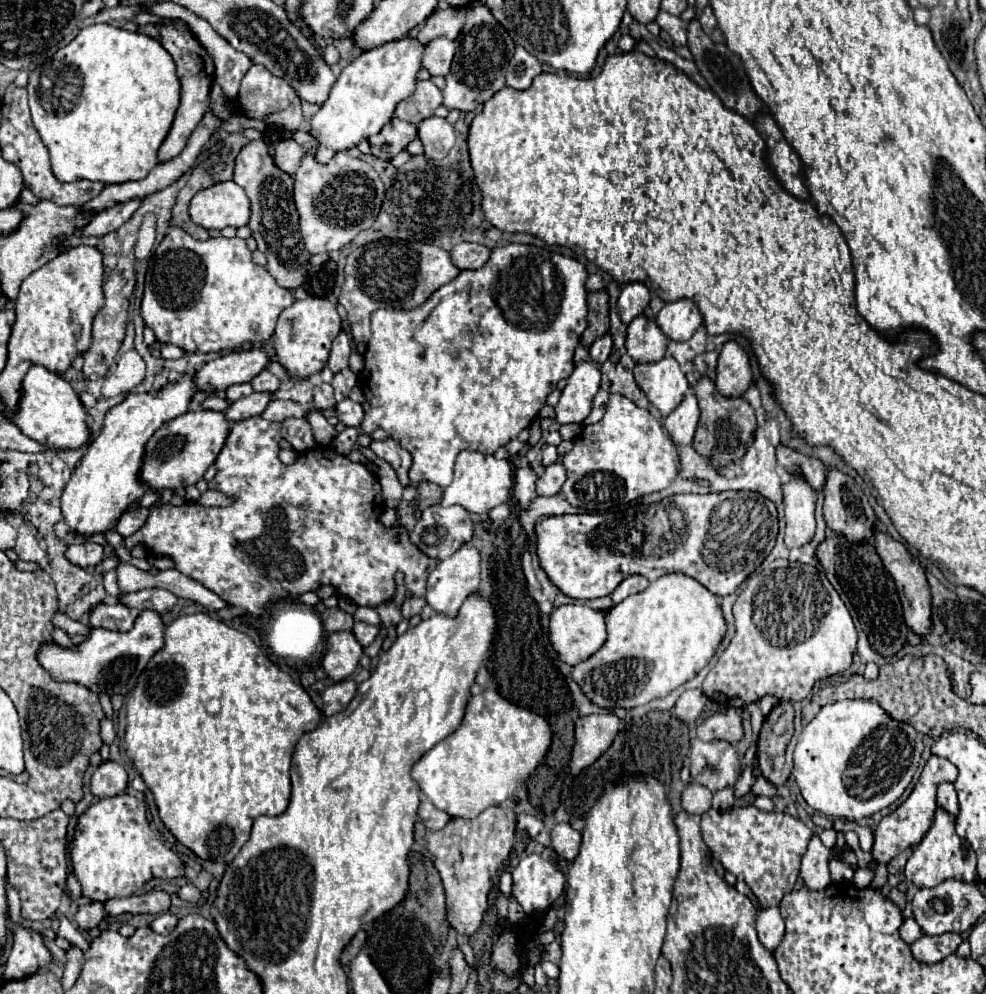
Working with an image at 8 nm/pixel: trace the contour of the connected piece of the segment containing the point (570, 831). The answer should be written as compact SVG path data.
M556 824L552 828L552 848L556 850L558 856L566 860L574 860L578 850L580 850L582 834L576 832L570 824Z

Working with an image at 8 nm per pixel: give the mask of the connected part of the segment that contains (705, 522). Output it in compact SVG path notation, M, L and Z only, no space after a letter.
M726 490L726 492L710 492L710 494L676 494L676 500L662 500L656 504L648 504L648 506L638 506L636 504L636 516L634 518L616 518L614 514L564 514L564 516L548 516L544 520L540 520L534 528L536 532L536 554L540 560L542 570L546 572L546 576L550 578L550 582L566 596L570 598L600 598L600 596L608 596L612 594L612 590L622 582L620 576L630 576L630 574L642 574L648 580L656 580L658 576L656 570L660 570L662 574L670 574L670 572L682 572L686 576L696 578L700 584L704 584L708 590L712 590L714 594L726 596L732 594L760 564L762 560L772 552L776 536L778 536L778 512L772 500L764 498L758 492L734 492L734 490Z

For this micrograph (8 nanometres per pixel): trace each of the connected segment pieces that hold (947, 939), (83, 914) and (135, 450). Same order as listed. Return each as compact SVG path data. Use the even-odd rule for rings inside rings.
M940 934L940 936L922 936L910 944L912 956L922 964L936 964L946 956L954 954L962 944L960 934Z
M90 902L90 904L84 904L78 908L74 920L78 922L78 926L82 930L90 930L90 928L96 928L104 916L106 916L104 904L102 902Z
M184 376L176 384L166 384L158 394L128 394L122 404L106 414L100 436L86 448L62 494L62 516L72 532L86 540L94 534L106 534L116 526L118 518L144 496L146 486L138 478L144 444L164 422L188 410L194 388L192 376Z

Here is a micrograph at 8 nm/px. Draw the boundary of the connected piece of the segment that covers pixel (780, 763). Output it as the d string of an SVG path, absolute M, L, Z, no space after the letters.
M780 702L764 720L758 738L758 764L762 774L782 786L788 780L784 769L785 752L794 732L794 708L790 702Z

